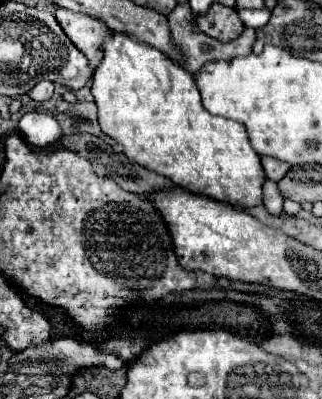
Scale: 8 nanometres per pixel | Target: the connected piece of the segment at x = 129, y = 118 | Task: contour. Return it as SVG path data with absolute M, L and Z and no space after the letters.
M113 33L111 37L103 39L101 47L103 59L93 73L91 93L99 109L101 131L121 143L123 153L129 159L169 177L177 187L183 187L197 195L203 193L205 197L243 207L253 207L263 201L261 185L265 173L259 155L249 145L245 127L233 119L211 115L203 107L195 77L189 71L181 69L181 65L177 65L163 51L151 47L149 43L137 41L127 33Z

